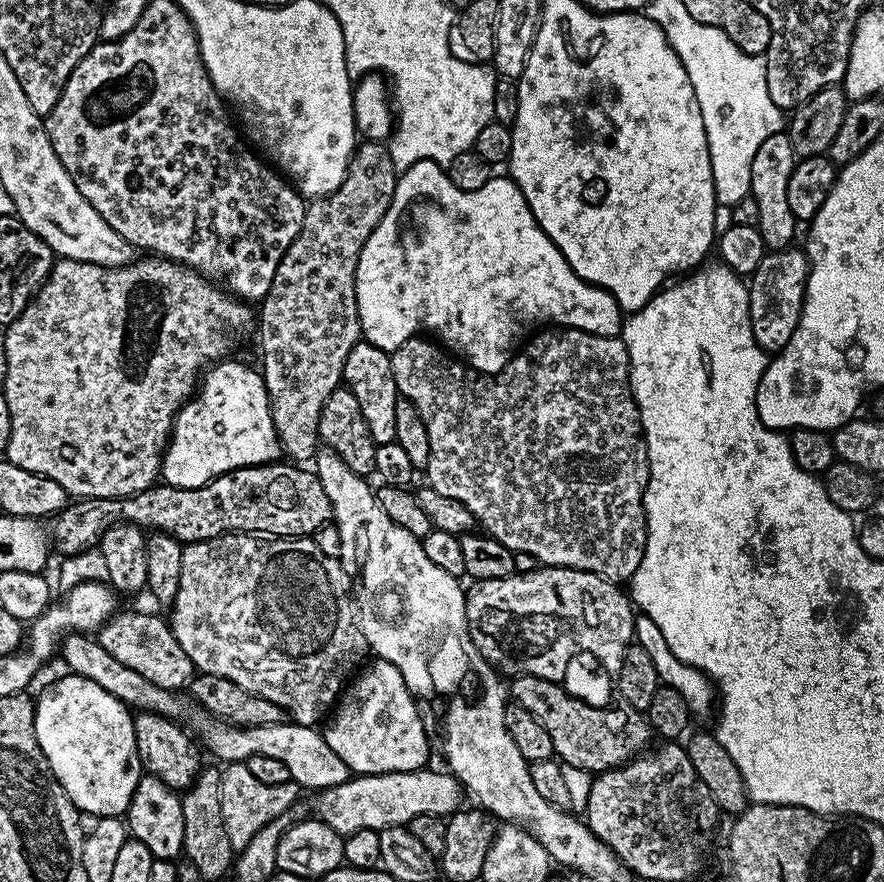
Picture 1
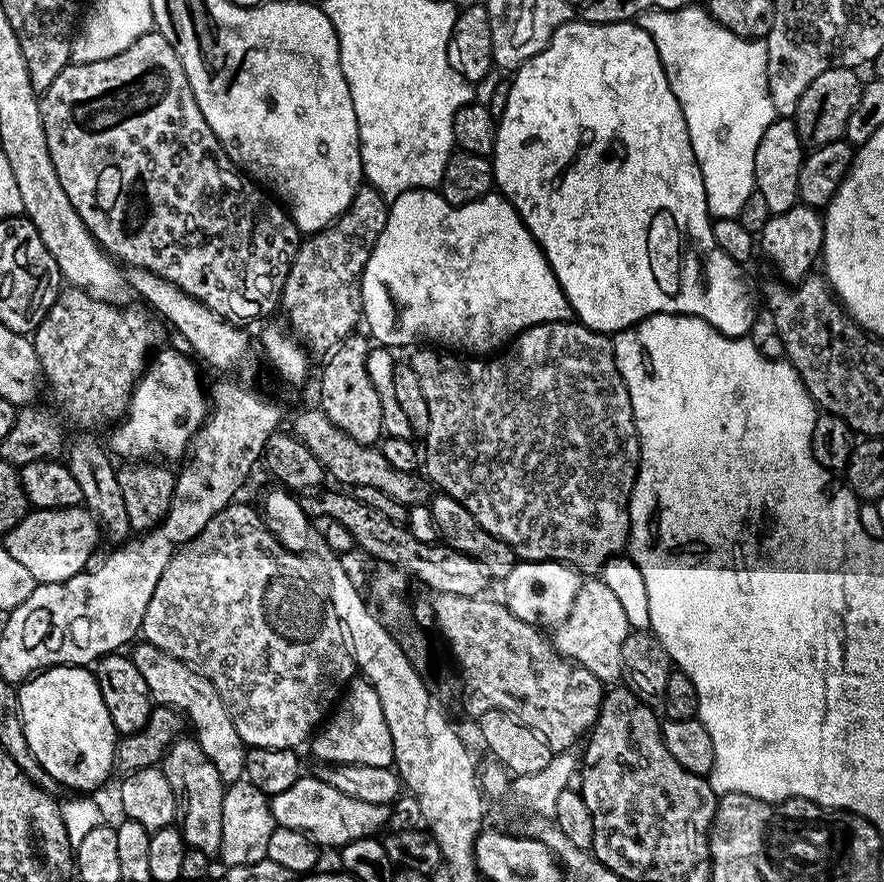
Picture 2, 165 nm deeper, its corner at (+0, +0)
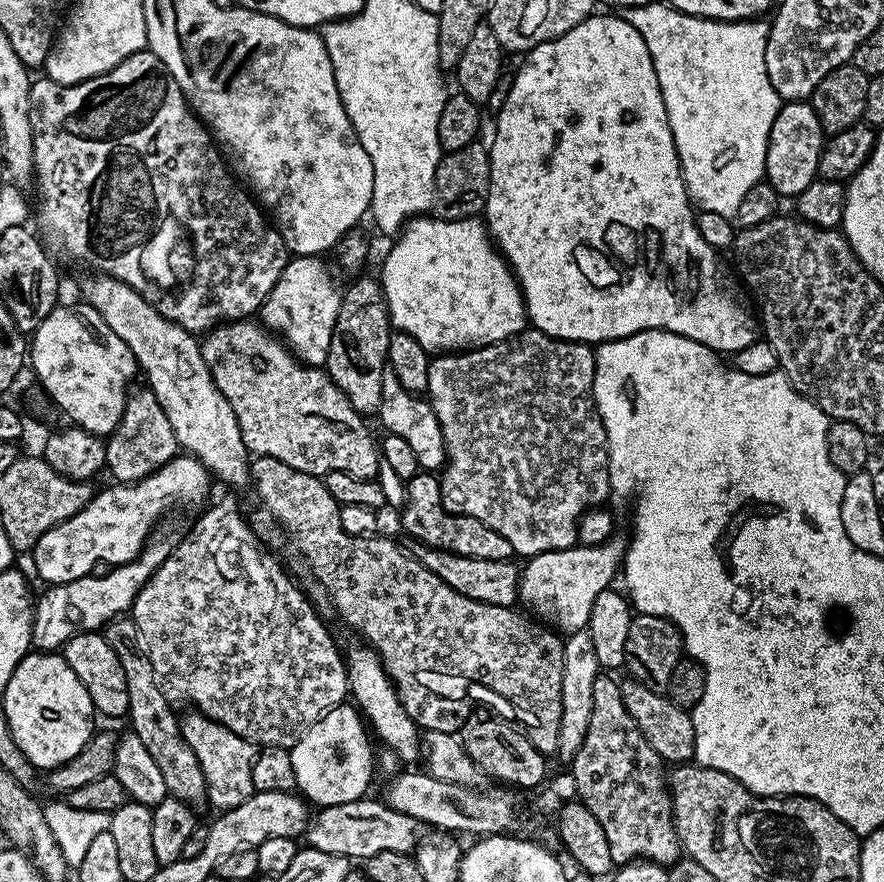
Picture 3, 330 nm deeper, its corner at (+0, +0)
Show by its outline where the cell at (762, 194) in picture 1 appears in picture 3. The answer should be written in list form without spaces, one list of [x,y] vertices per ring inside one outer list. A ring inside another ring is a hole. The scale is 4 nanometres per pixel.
[[[808,100],[781,103],[778,118],[774,118],[774,126],[770,126],[764,163],[764,180],[770,186],[774,186],[781,198],[795,198],[802,194],[802,190],[806,190],[806,186],[810,186],[810,182],[818,179],[818,162],[825,139],[822,122],[818,122],[818,114],[814,114]]]

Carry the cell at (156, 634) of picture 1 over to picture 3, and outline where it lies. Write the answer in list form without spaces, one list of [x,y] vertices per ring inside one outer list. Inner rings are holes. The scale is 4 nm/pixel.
[[[192,710],[180,721],[180,729],[190,742],[190,750],[198,758],[198,766],[202,766],[202,774],[206,774],[208,783],[208,804],[220,812],[229,812],[234,806],[242,806],[252,797],[254,791],[254,762],[256,761],[257,745],[243,740],[234,730],[222,726],[217,720],[209,720],[203,712]]]

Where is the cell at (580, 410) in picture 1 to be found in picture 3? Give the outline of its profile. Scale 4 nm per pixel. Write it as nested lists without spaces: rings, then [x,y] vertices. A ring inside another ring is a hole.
[[[535,330],[519,332],[485,348],[473,348],[455,354],[440,354],[430,359],[430,382],[426,396],[438,418],[438,426],[442,426],[446,463],[439,481],[445,510],[455,512],[458,516],[469,516],[490,526],[490,530],[502,534],[502,538],[510,542],[512,551],[517,557],[529,558],[546,551],[562,551],[575,545],[581,516],[585,512],[601,507],[605,503],[604,499],[609,499],[612,490],[608,481],[608,439],[592,393],[595,369],[596,354],[593,345],[582,344],[579,340],[556,340]]]

